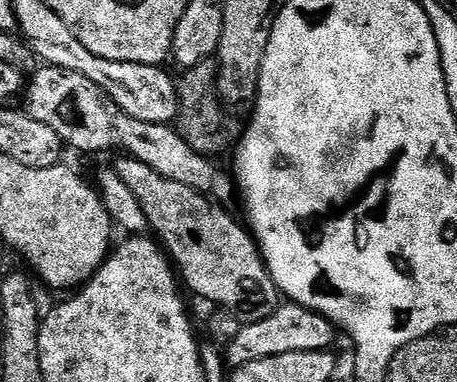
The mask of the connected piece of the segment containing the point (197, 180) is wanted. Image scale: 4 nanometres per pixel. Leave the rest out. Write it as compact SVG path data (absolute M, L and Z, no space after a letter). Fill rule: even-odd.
M41 65L27 79L22 106L31 118L38 120L38 124L46 124L46 128L58 132L65 147L72 149L73 146L84 154L120 150L116 152L142 160L142 164L154 168L158 176L166 176L166 180L178 180L178 184L186 184L186 188L194 188L194 192L205 194L214 202L228 204L232 197L237 197L238 187L233 175L215 166L217 163L211 157L196 152L176 128L146 124L146 120L134 120L134 116L126 116L126 112L108 101L89 78L82 76L82 72Z

